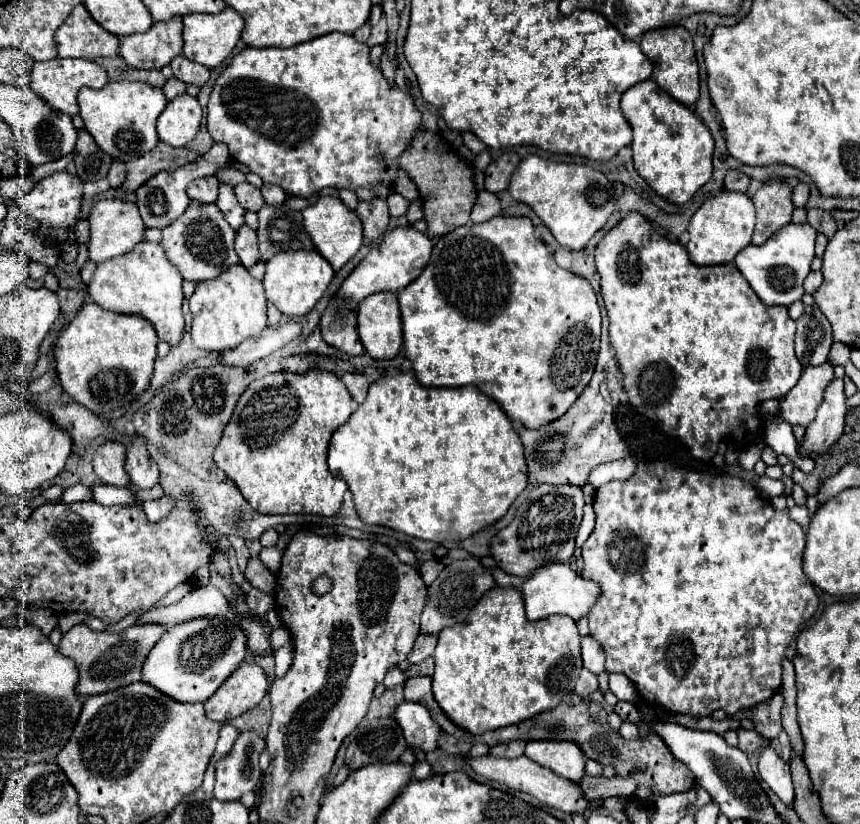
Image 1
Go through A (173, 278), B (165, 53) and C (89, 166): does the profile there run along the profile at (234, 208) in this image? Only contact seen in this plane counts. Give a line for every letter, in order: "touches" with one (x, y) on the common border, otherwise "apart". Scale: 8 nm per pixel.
A: apart
B: apart
C: apart

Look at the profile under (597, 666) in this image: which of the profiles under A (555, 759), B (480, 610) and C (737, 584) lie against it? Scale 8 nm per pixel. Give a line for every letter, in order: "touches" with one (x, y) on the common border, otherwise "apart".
A: apart
B: touches (581, 653)
C: touches (602, 651)

